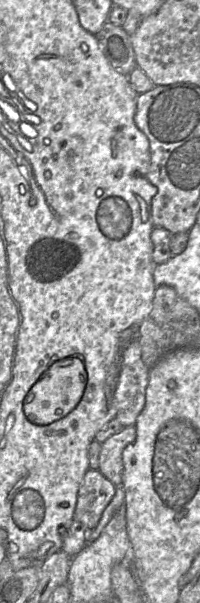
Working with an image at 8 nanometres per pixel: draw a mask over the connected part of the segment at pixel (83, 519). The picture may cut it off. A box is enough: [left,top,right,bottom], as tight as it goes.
[73,468,116,529]

